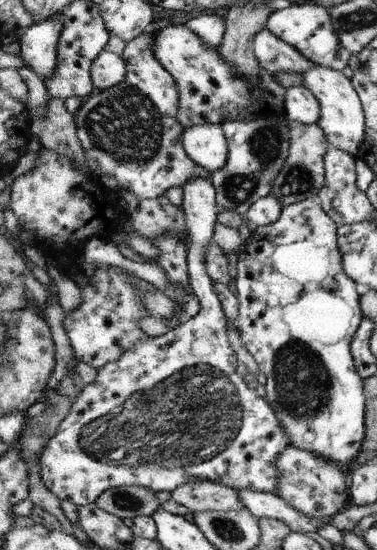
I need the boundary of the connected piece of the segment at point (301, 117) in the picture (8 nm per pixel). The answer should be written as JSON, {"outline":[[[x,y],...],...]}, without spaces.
{"outline":[[[305,86],[289,88],[284,102],[285,118],[303,125],[314,125],[320,121],[320,102]]]}

